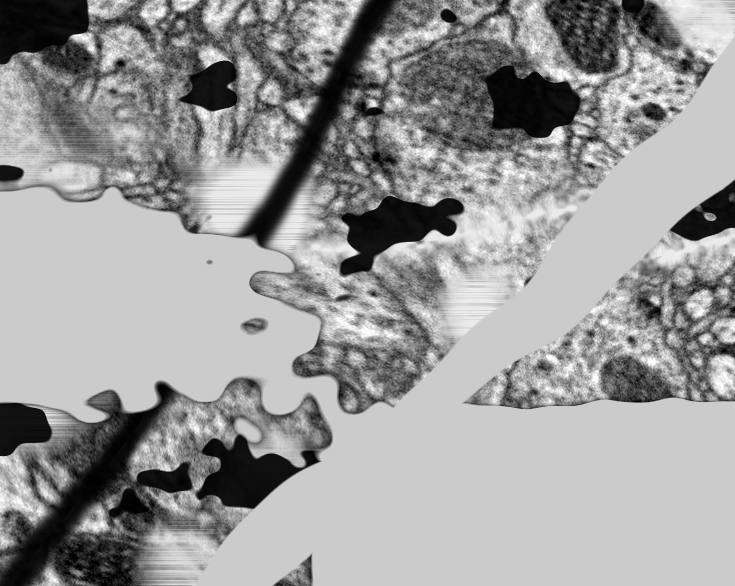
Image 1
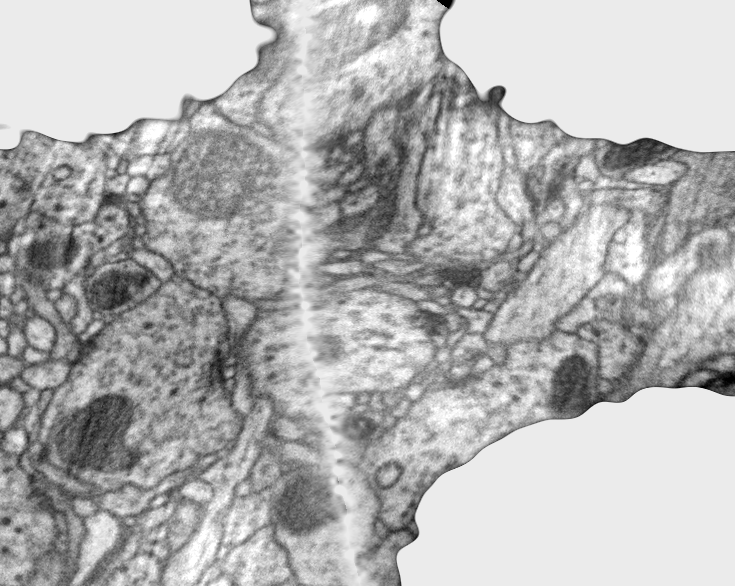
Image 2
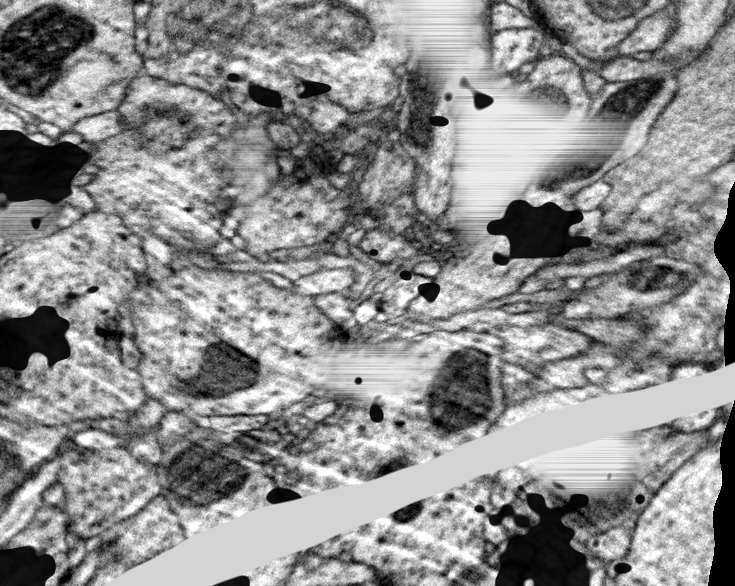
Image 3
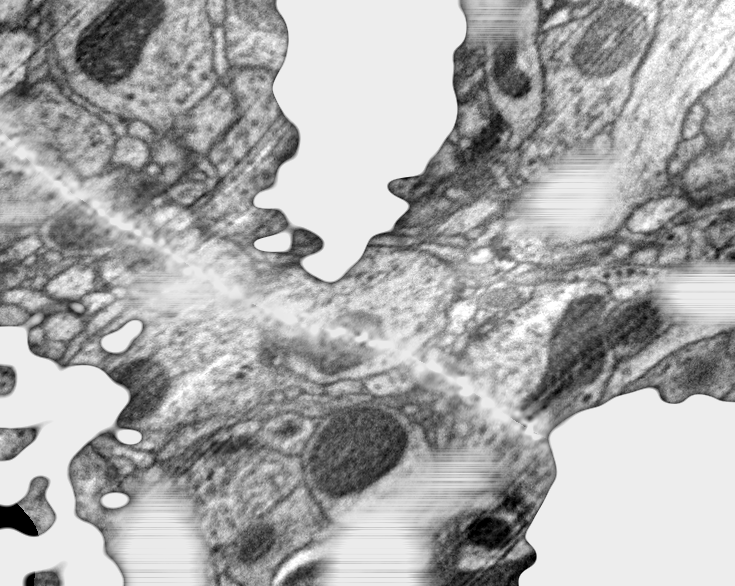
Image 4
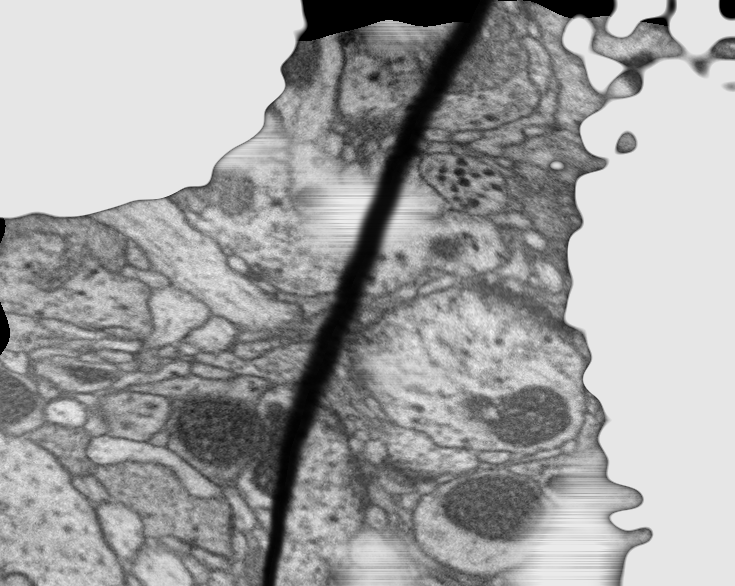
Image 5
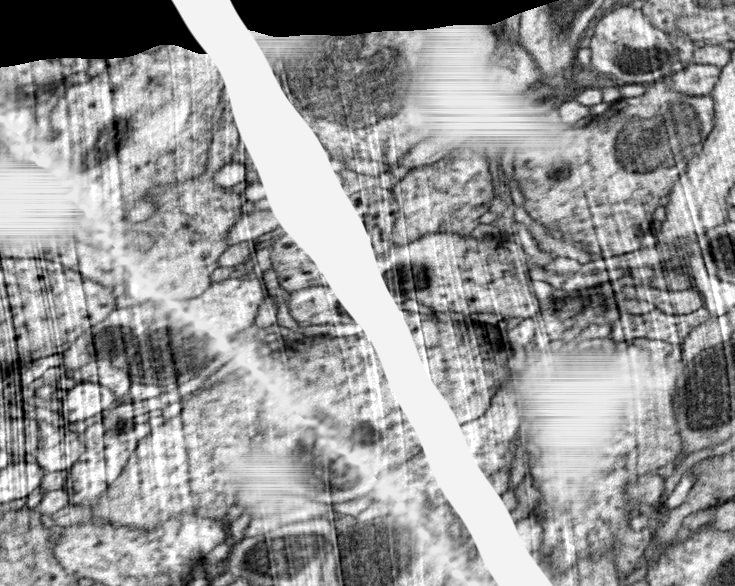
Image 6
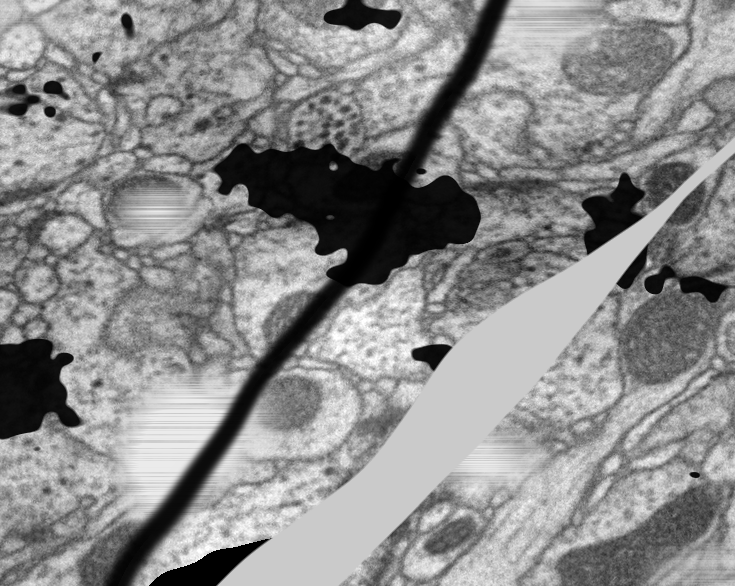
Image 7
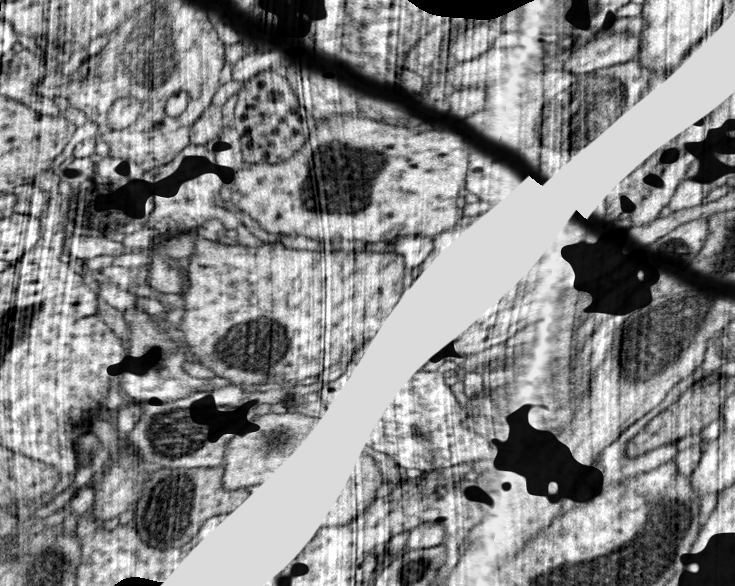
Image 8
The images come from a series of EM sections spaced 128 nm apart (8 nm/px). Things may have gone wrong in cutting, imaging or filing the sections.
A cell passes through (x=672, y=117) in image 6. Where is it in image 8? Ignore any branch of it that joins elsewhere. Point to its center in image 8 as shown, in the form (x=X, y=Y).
(x=560, y=130)

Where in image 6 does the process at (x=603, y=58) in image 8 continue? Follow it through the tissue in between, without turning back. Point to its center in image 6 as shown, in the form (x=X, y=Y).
(x=696, y=80)

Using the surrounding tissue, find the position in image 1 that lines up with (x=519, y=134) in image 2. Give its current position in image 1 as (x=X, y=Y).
(x=218, y=130)

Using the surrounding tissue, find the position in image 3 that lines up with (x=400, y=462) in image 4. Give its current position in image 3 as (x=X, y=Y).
(x=244, y=486)

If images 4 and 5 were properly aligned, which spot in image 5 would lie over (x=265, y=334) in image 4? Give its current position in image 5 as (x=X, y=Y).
(x=584, y=400)

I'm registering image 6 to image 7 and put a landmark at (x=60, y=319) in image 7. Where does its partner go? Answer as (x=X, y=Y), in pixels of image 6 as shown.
(x=78, y=484)

